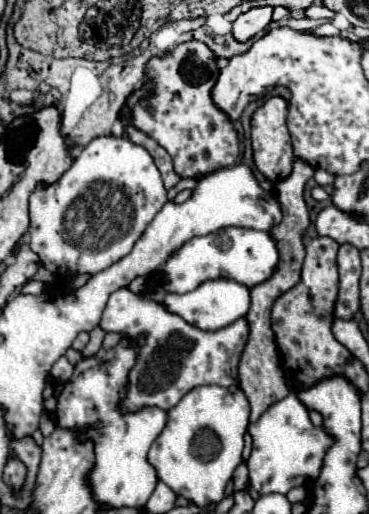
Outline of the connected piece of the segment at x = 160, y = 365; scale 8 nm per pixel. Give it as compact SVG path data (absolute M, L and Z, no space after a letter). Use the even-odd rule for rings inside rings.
M128 288L118 290L110 296L100 328L104 332L118 332L122 338L144 336L144 346L138 344L136 364L128 372L126 396L120 402L120 412L132 414L146 406L158 406L164 412L174 408L184 394L202 384L234 386L238 384L238 360L248 340L248 322L238 318L230 326L214 332L206 332L188 324L178 314L166 310L158 302L148 302Z

